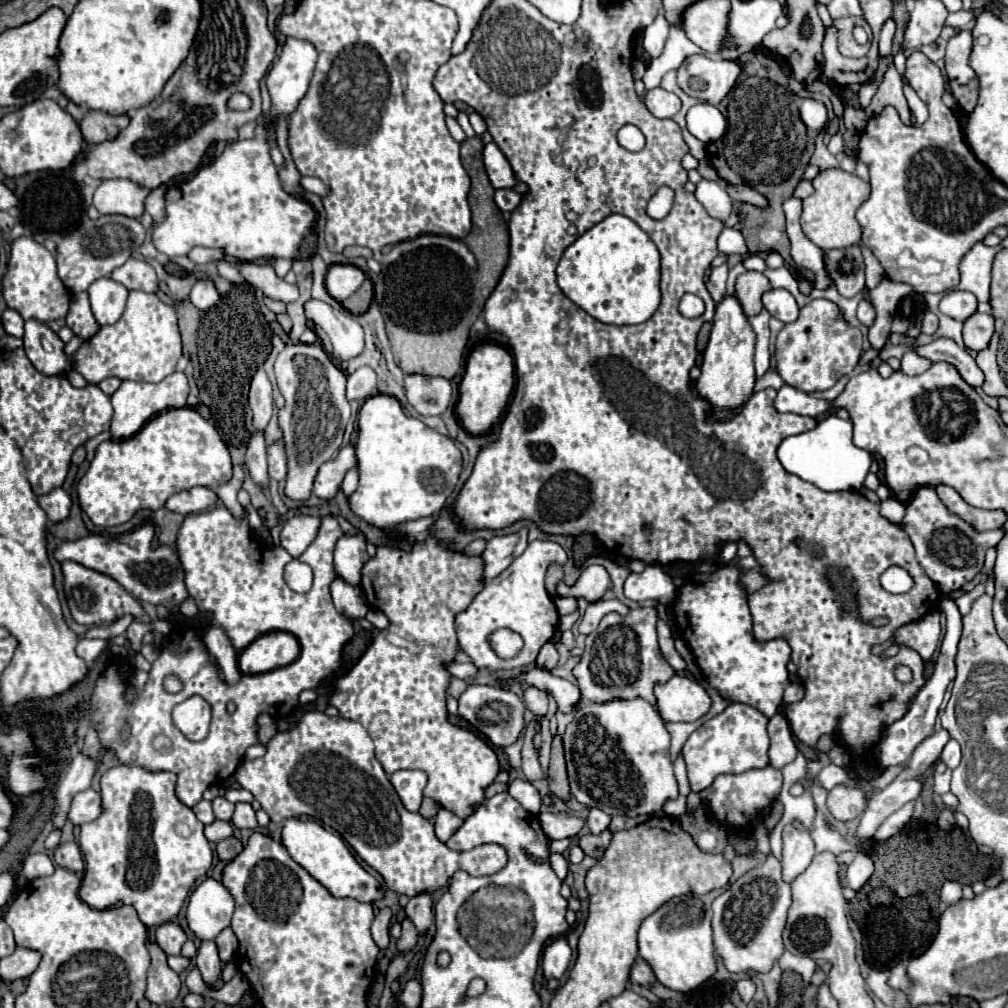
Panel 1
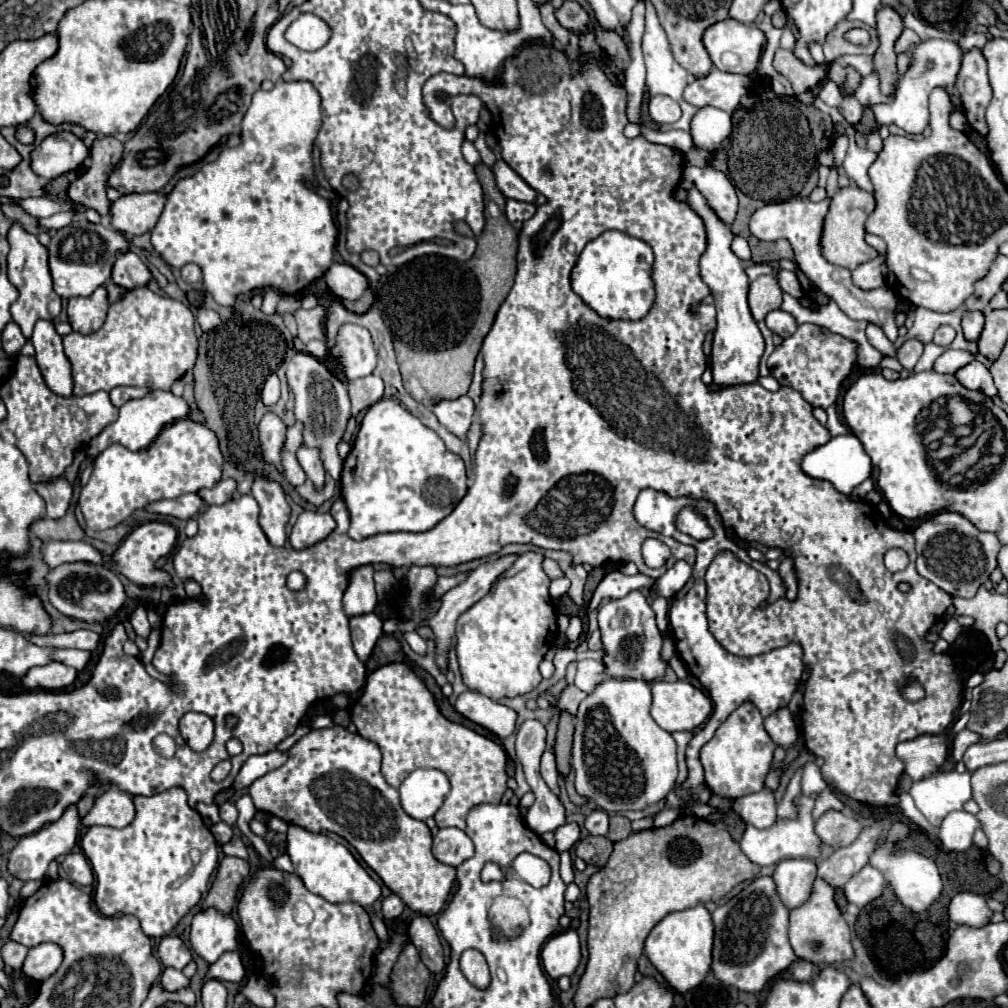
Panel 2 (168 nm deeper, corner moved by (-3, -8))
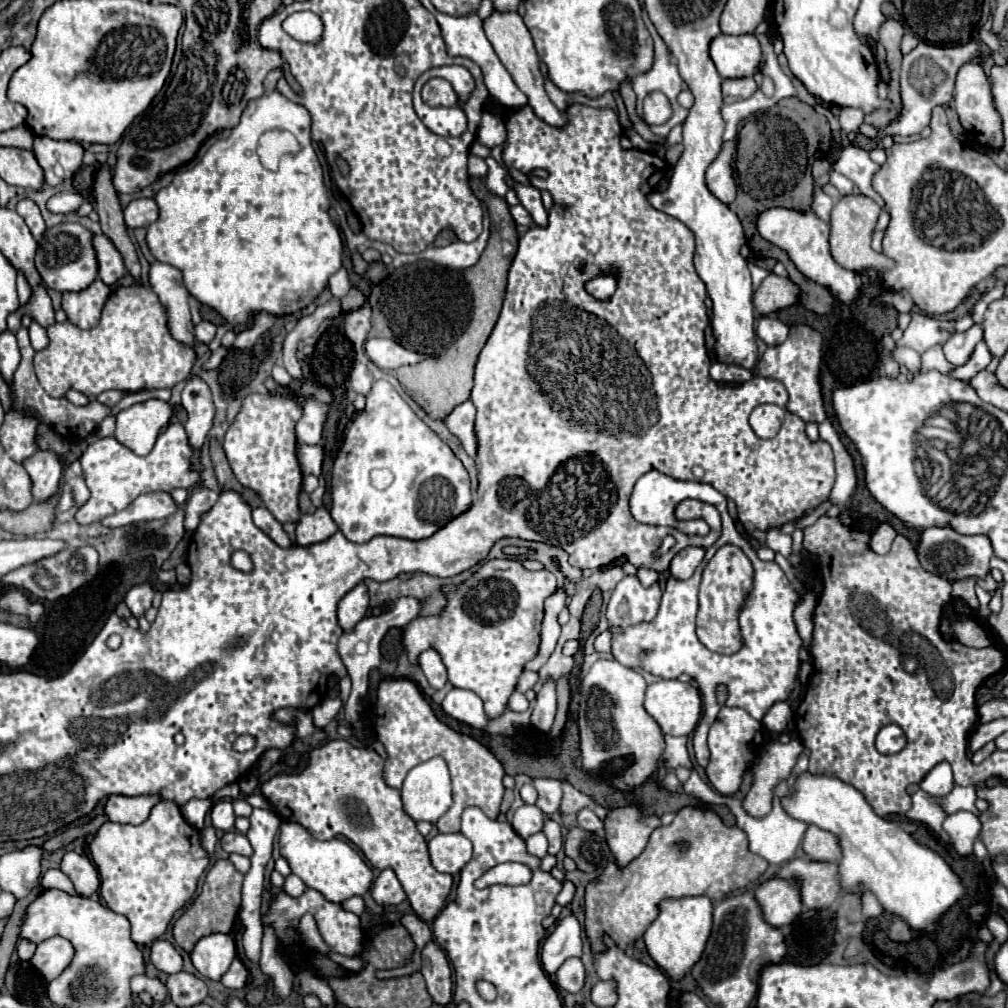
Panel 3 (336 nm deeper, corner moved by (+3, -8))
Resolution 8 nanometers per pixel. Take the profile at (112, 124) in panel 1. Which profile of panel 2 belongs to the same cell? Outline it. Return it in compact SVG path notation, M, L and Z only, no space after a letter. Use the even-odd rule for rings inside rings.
M100 135L90 149L90 159L90 169L70 185L68 197L74 203L96 209L102 217L108 217L112 203L106 195L106 181L122 159L122 141Z

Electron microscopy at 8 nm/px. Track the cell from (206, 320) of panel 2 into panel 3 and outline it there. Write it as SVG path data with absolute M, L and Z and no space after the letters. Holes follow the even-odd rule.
M200 321L196 327L194 327L194 333L196 333L196 339L200 343L210 343L214 333L216 333L216 325L210 323L210 321Z

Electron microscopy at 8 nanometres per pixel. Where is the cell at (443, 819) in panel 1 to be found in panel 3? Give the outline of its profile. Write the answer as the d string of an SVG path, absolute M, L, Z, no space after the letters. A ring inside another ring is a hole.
M438 833L428 841L432 865L440 873L458 873L472 859L472 843L462 833Z

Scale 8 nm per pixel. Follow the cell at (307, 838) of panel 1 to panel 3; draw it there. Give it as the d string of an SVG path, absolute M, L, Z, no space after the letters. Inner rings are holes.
M282 823L280 827L280 853L288 861L294 875L298 875L306 887L320 891L328 901L342 903L354 895L364 895L372 885L372 869L362 861L362 857L344 841L314 839L298 823Z

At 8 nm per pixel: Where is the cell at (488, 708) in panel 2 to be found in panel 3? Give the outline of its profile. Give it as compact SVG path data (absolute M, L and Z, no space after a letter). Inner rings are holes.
M452 689L442 701L442 709L450 717L464 721L476 729L486 729L490 721L482 707L482 699L476 693L466 691L466 689Z

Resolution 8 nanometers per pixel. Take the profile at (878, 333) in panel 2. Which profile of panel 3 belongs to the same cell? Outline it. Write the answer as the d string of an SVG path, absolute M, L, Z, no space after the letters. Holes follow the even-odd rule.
M894 347L890 353L888 353L898 365L904 365L908 371L912 373L918 373L920 371L920 355L908 347Z

